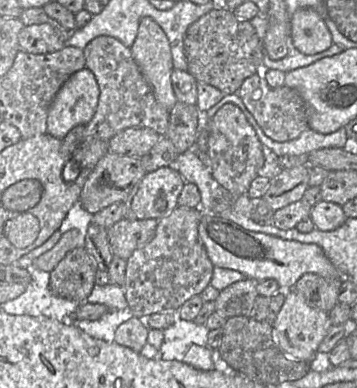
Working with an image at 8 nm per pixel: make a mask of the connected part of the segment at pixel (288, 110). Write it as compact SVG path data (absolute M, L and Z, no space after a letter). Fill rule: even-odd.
M266 70L259 71L245 79L237 94L267 137L276 142L296 139L309 128L307 105L302 96L292 88L271 88L264 78L265 72Z

